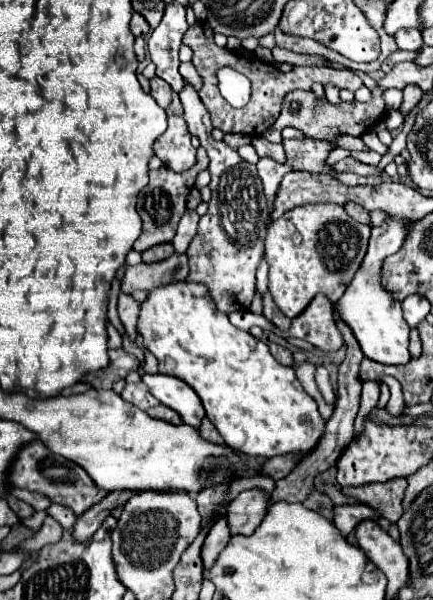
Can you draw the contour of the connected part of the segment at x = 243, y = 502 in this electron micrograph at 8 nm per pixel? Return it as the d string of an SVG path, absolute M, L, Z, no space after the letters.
M260 489L240 493L228 505L226 521L230 535L252 535L266 515L266 505L268 505L268 497Z

